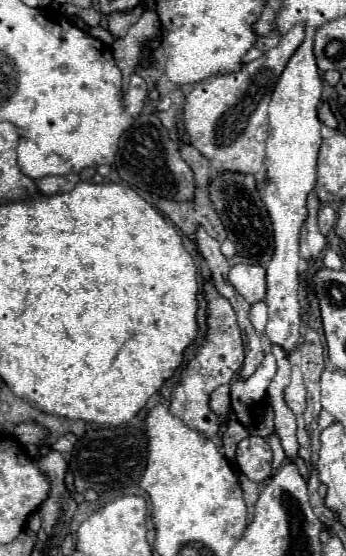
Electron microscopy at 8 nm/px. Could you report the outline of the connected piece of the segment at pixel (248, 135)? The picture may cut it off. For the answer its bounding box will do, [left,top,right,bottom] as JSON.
[183,25,303,173]

